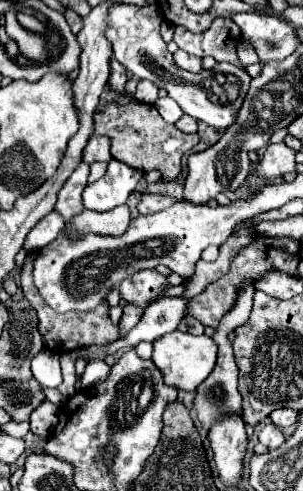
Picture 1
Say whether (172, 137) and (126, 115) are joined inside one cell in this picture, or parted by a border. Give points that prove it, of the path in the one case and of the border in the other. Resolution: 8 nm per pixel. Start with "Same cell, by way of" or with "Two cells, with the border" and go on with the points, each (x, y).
Same cell, by way of (149, 125)

